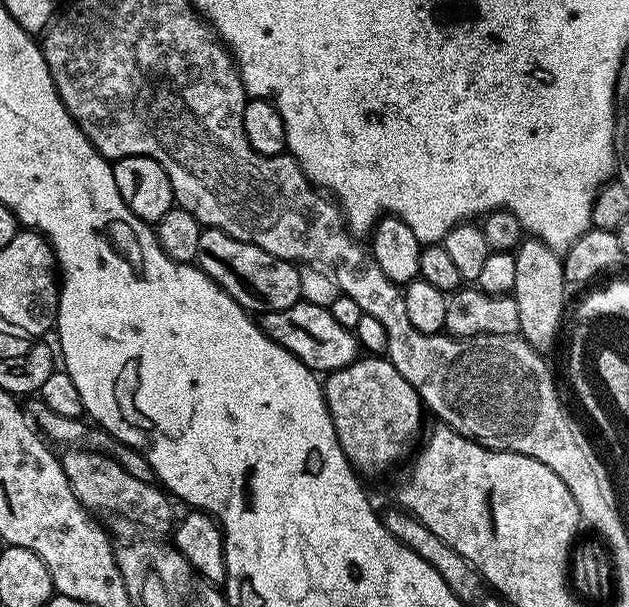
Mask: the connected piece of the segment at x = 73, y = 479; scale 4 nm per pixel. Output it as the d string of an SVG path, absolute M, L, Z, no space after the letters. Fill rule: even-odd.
M65 449L62 452L59 458L63 473L67 473L67 481L86 511L90 513L97 513L97 510L110 511L111 514L122 515L123 518L130 519L135 526L146 527L149 531L166 530L165 532L168 532L170 530L171 520L174 518L172 507L174 504L160 486L137 481L129 476L115 460L98 451Z

